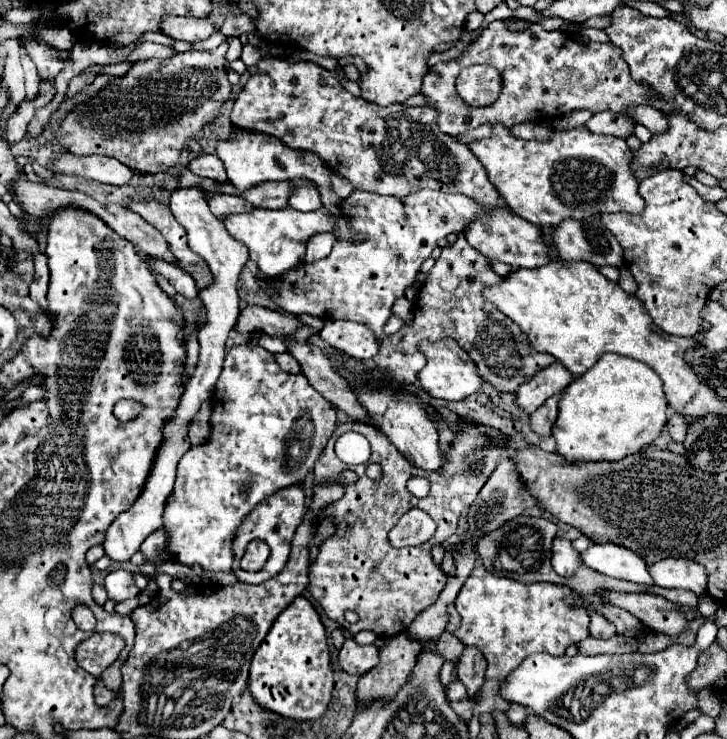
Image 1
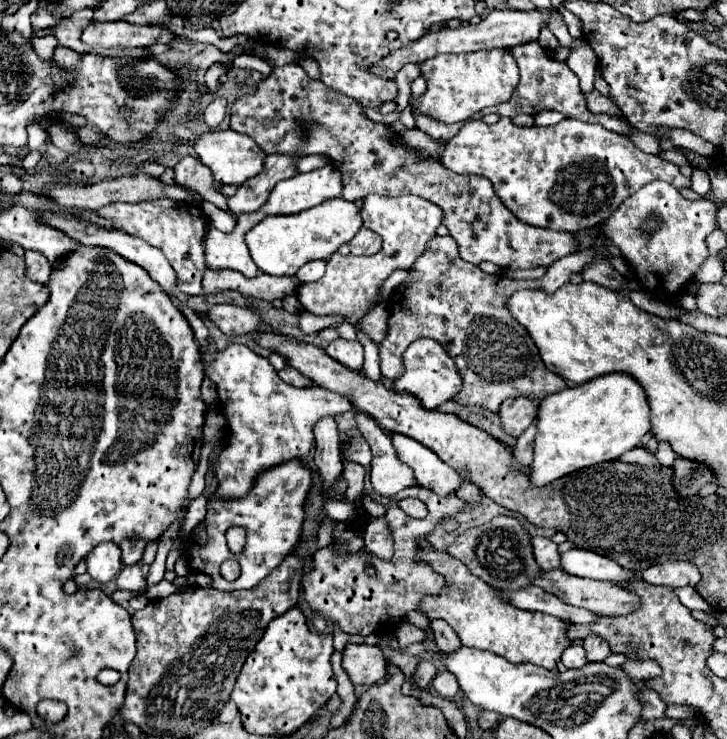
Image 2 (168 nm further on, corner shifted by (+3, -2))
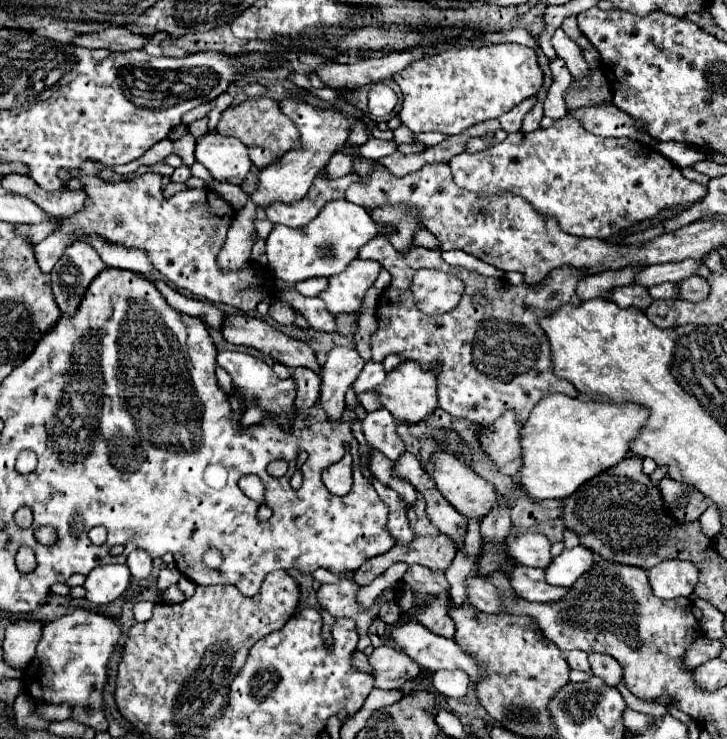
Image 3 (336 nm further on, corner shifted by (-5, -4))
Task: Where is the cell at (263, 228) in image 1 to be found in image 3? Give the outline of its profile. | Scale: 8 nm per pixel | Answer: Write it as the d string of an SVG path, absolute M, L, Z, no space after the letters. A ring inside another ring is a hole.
M346 199L330 201L308 225L292 229L286 225L274 225L266 239L268 269L288 281L298 283L310 277L330 277L346 269L346 265L358 255L358 249L370 239L380 235L380 227L372 221L370 213Z

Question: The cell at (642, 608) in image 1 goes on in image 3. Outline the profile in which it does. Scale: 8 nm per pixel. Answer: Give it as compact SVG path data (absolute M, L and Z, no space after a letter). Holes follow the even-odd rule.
M524 565L516 567L510 583L518 597L536 603L558 601L570 593L570 587L552 587L546 581L546 569L536 569L536 567L524 567Z

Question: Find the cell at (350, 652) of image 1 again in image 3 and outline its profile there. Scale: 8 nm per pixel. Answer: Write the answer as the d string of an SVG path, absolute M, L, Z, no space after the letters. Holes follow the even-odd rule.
M388 645L376 647L368 661L372 665L374 687L378 689L400 689L408 679L420 673L420 665L416 661Z

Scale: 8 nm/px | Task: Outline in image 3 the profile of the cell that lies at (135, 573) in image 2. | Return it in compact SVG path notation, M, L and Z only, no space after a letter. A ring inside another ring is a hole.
M136 549L136 551L132 551L128 555L128 563L126 565L128 565L130 573L136 579L146 579L150 575L150 571L152 571L152 559L150 559L150 555L146 551L140 551L140 549Z

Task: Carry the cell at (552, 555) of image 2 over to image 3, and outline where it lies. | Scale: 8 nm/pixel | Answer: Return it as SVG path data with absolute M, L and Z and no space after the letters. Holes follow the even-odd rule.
M524 533L518 535L516 539L510 537L506 539L508 551L516 555L516 561L528 567L548 567L552 563L552 553L550 553L550 541L546 535L540 533Z

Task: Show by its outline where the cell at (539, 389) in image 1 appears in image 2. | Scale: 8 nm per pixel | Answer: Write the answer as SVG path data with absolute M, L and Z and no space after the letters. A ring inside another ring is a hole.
M524 397L506 399L500 405L500 425L504 433L520 437L536 419L536 411L538 411L538 401L530 401Z

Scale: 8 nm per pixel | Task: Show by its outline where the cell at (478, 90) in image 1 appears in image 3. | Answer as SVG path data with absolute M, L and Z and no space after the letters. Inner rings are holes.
M502 43L492 47L462 47L456 51L442 51L440 55L430 55L428 59L420 59L406 67L394 79L404 95L404 103L400 109L400 121L410 131L438 131L444 135L458 135L464 129L500 117L502 113L510 111L514 105L524 101L526 97L536 95L544 85L544 71L536 63L536 53L530 47L518 43Z

